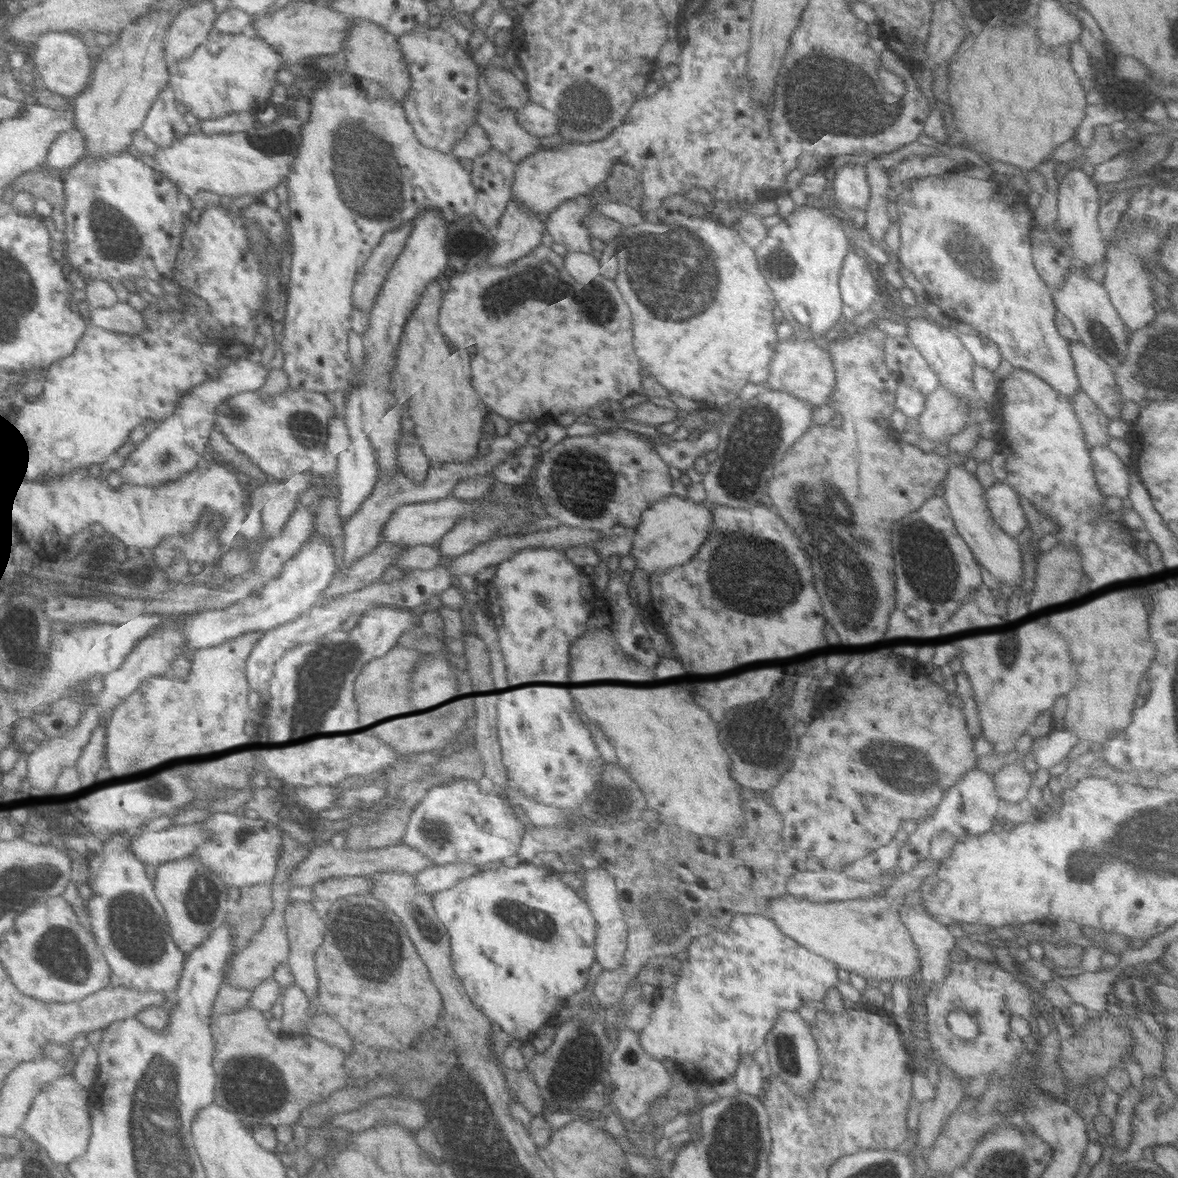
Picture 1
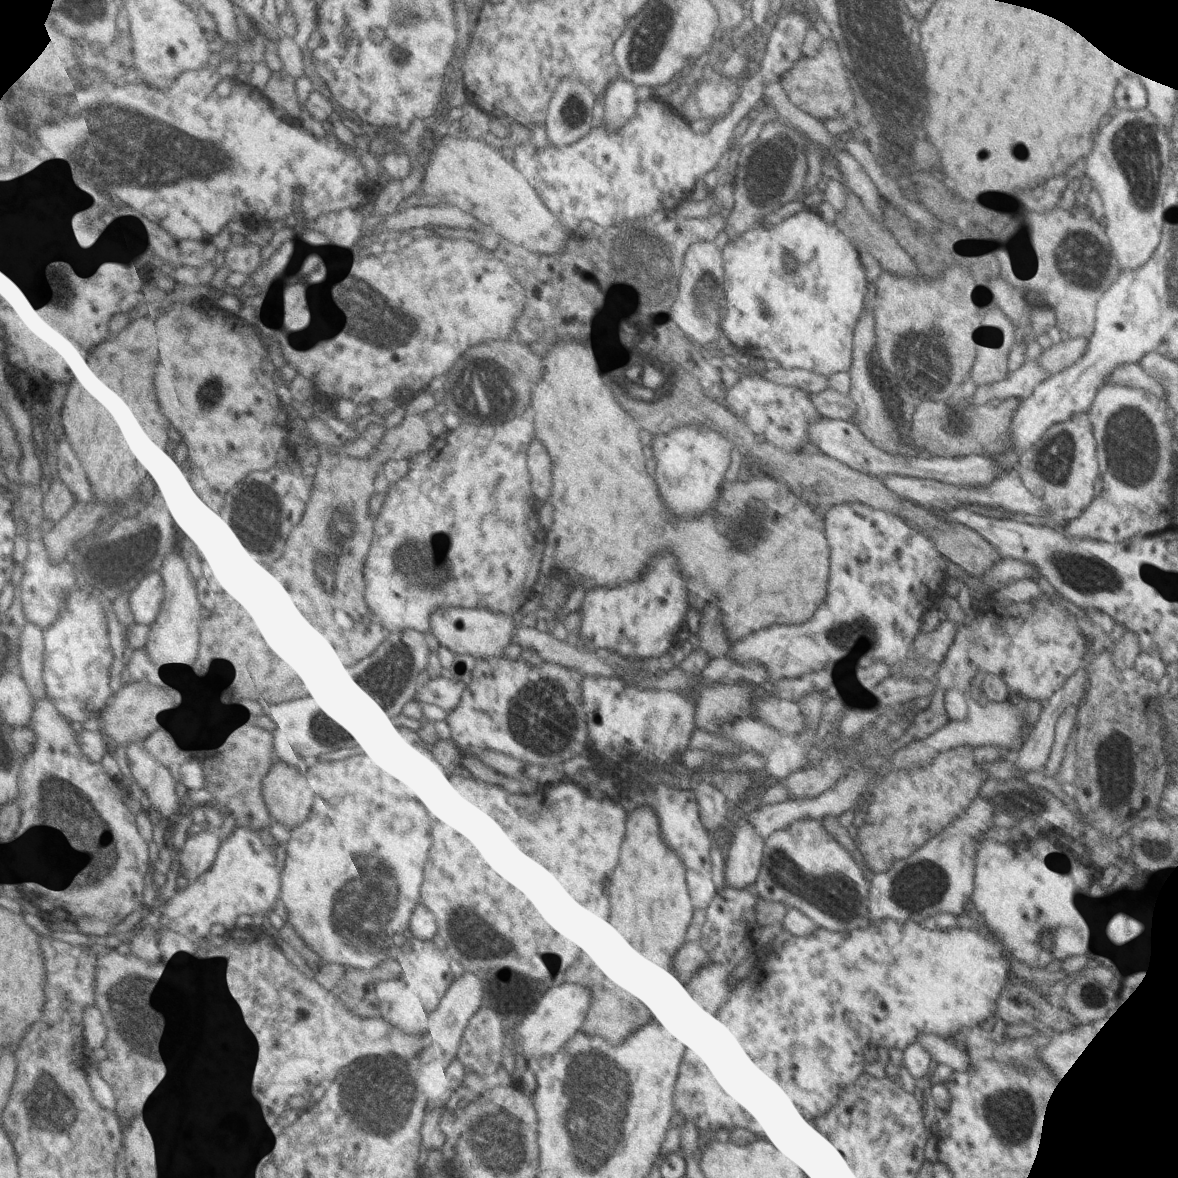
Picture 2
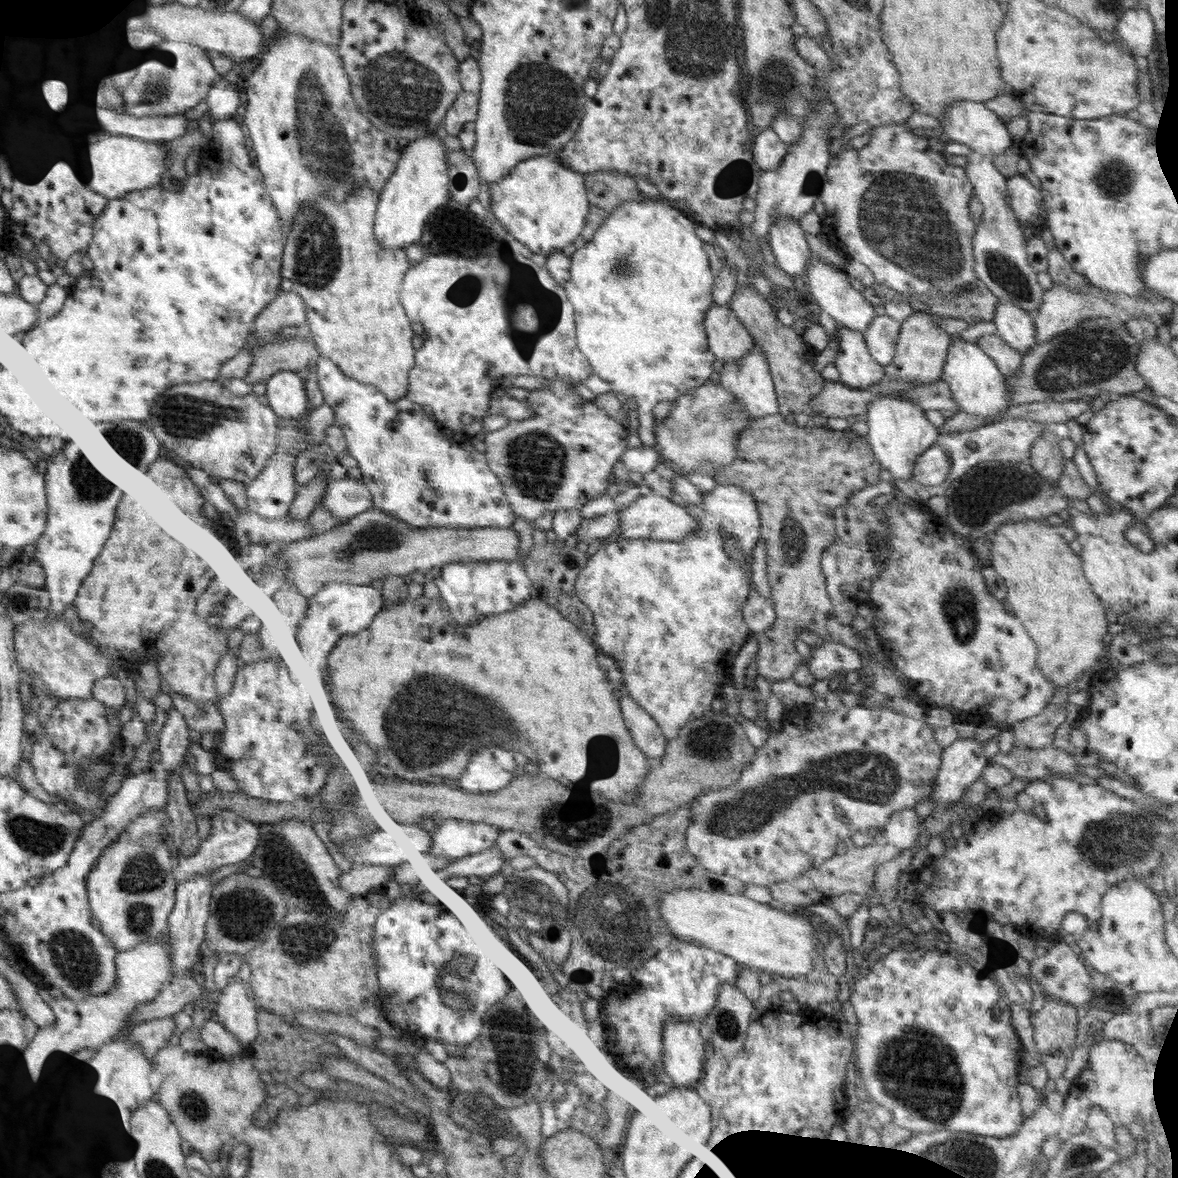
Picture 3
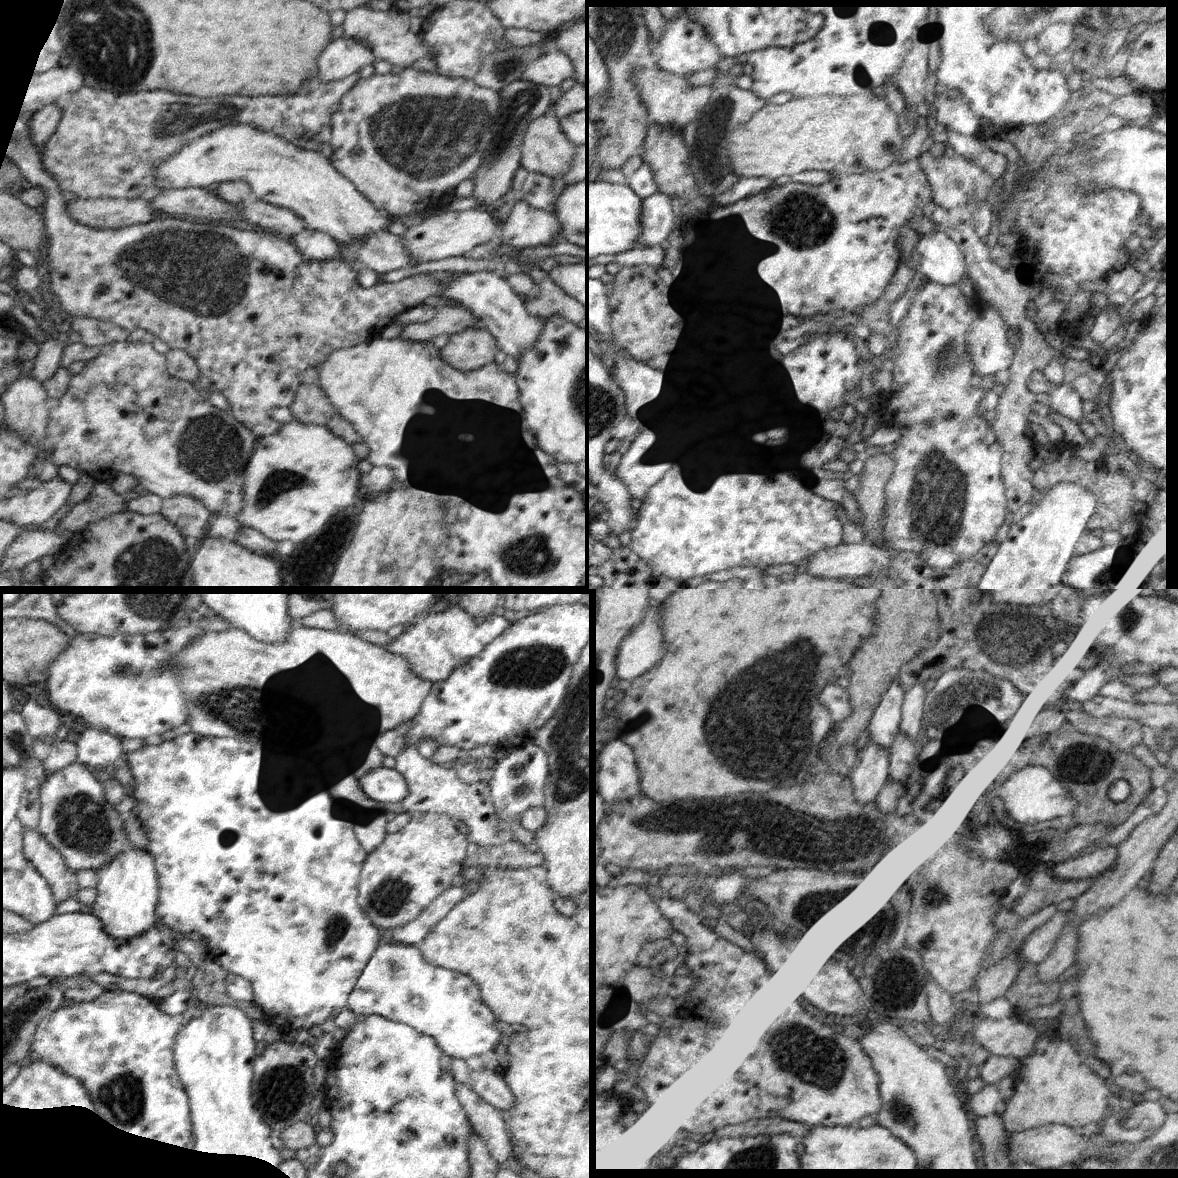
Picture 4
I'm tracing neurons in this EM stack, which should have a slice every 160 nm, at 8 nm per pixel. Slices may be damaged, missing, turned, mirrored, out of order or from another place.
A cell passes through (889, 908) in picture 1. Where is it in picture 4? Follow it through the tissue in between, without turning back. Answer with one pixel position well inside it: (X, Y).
(1032, 560)

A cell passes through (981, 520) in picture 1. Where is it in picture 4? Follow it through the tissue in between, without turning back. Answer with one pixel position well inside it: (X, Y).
(604, 216)

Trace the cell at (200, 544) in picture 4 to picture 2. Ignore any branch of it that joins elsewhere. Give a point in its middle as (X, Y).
(560, 1012)

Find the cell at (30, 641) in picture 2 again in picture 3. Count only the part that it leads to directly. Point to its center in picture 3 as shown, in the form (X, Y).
(1009, 361)

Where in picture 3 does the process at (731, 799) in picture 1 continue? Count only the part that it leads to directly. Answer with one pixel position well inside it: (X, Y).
(424, 694)

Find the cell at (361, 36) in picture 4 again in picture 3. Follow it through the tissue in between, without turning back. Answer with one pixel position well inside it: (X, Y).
(1002, 264)

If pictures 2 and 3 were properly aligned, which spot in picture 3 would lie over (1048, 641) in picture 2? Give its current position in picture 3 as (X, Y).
(74, 752)

